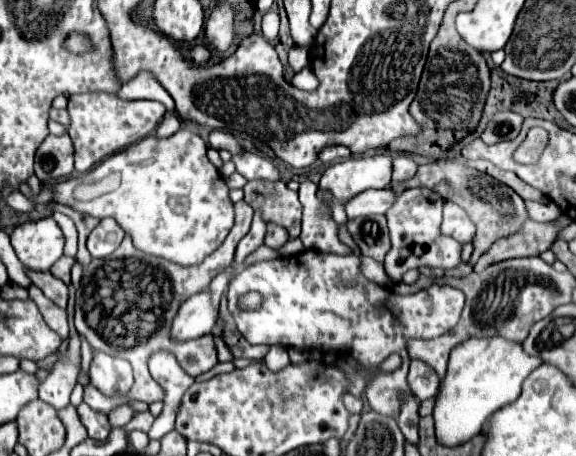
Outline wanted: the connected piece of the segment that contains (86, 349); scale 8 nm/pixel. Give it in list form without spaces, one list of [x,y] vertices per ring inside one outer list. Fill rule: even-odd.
[[[79,335],[79,339],[81,339],[81,363],[83,363],[83,371],[87,373],[89,363],[91,363],[91,355],[93,355],[93,347],[85,341],[83,335]]]

